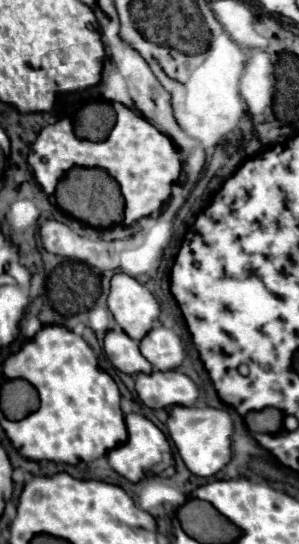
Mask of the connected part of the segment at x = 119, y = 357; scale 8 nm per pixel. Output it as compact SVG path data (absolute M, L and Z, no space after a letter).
M120 328L106 332L104 338L104 352L108 360L124 374L138 374L138 372L152 372L152 364L140 354L138 342L132 340Z

